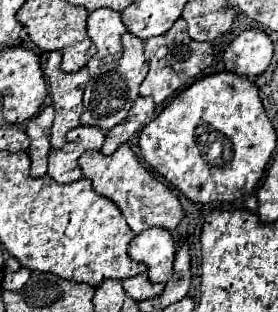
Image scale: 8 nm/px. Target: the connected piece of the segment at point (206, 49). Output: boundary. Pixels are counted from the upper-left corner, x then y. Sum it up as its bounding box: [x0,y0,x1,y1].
[140,18,214,104]

